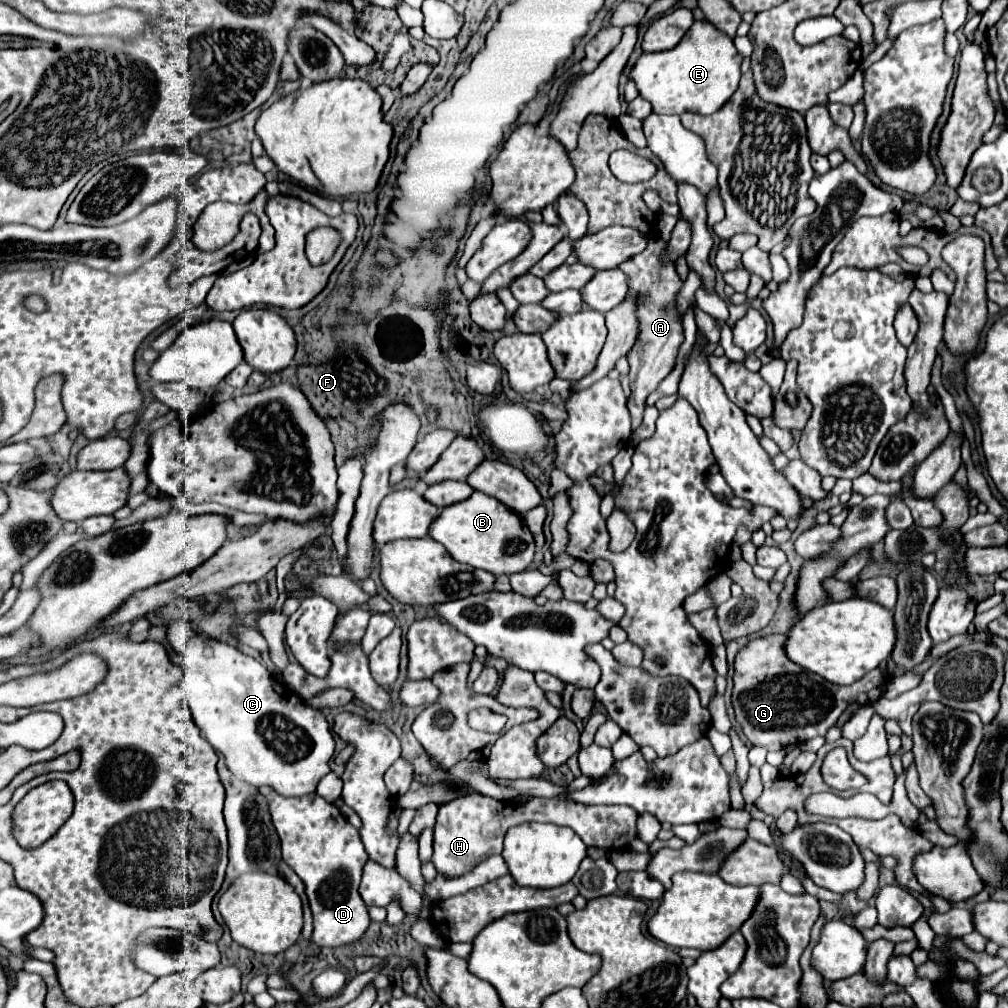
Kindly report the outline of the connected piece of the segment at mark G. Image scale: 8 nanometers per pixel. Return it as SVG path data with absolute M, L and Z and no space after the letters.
M787 633L769 635L751 639L737 653L731 699L735 719L751 745L765 745L769 751L779 751L787 745L805 743L811 737L825 735L827 729L837 723L841 713L849 709L849 705L859 703L863 707L881 699L883 687L889 679L881 669L867 673L853 685L833 685L823 677L795 665L787 653L783 653L785 643Z

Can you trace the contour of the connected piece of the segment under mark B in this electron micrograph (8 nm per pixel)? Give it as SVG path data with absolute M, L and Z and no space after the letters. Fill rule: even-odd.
M473 491L467 501L443 509L429 533L435 541L445 545L453 559L485 569L493 575L521 573L531 567L535 555L535 539L531 537L527 525L523 525L521 515L481 491Z

